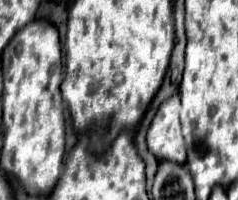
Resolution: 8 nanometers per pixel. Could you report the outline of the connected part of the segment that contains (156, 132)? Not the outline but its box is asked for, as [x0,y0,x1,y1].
[147,95,185,163]

